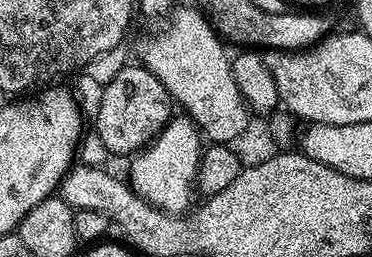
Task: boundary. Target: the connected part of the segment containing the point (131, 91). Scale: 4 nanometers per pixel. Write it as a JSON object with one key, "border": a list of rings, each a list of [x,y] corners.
{"border":[[[123,67],[111,80],[103,83],[103,96],[97,116],[99,124],[93,127],[93,131],[112,156],[131,157],[163,132],[165,125],[173,118],[171,107],[173,100],[170,93],[165,85],[161,85],[161,81],[157,81],[157,77],[153,77],[153,73],[149,73],[147,67]]]}

